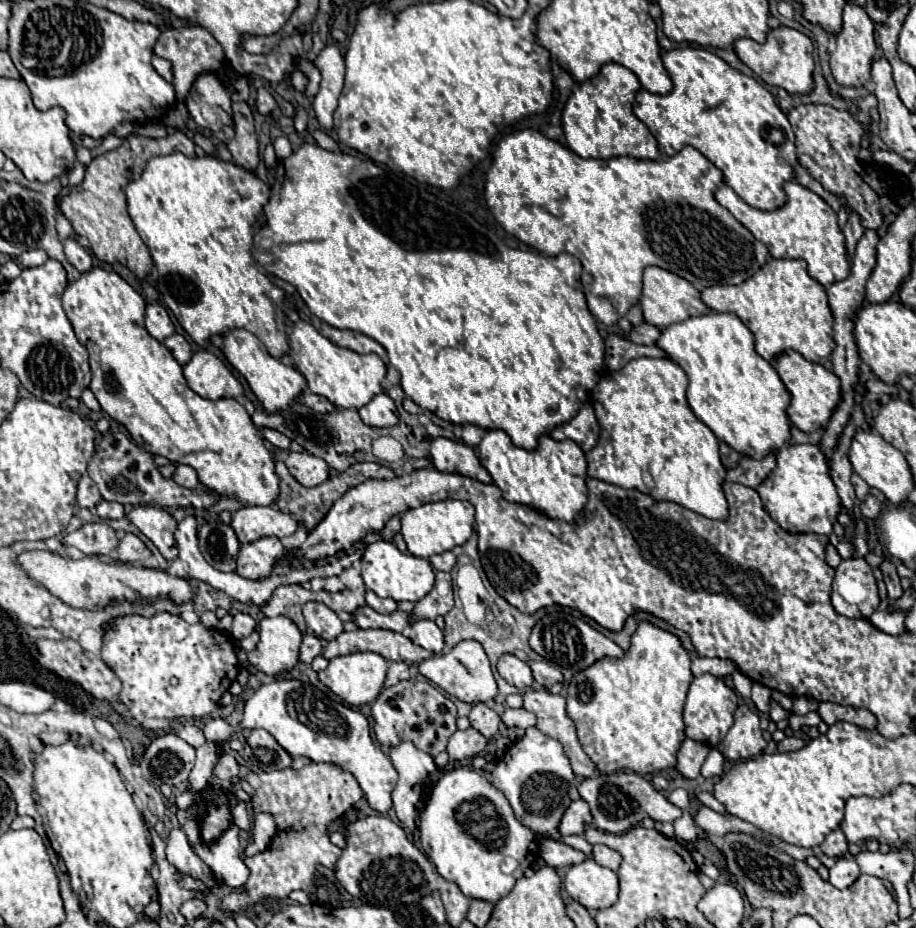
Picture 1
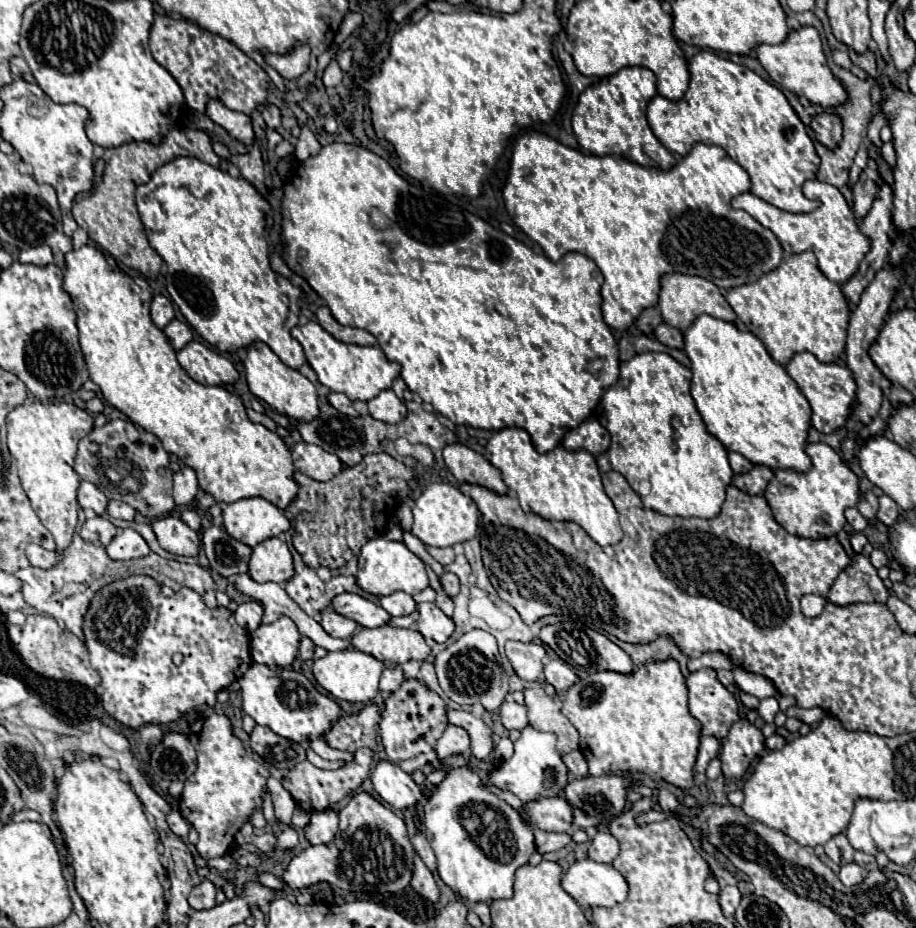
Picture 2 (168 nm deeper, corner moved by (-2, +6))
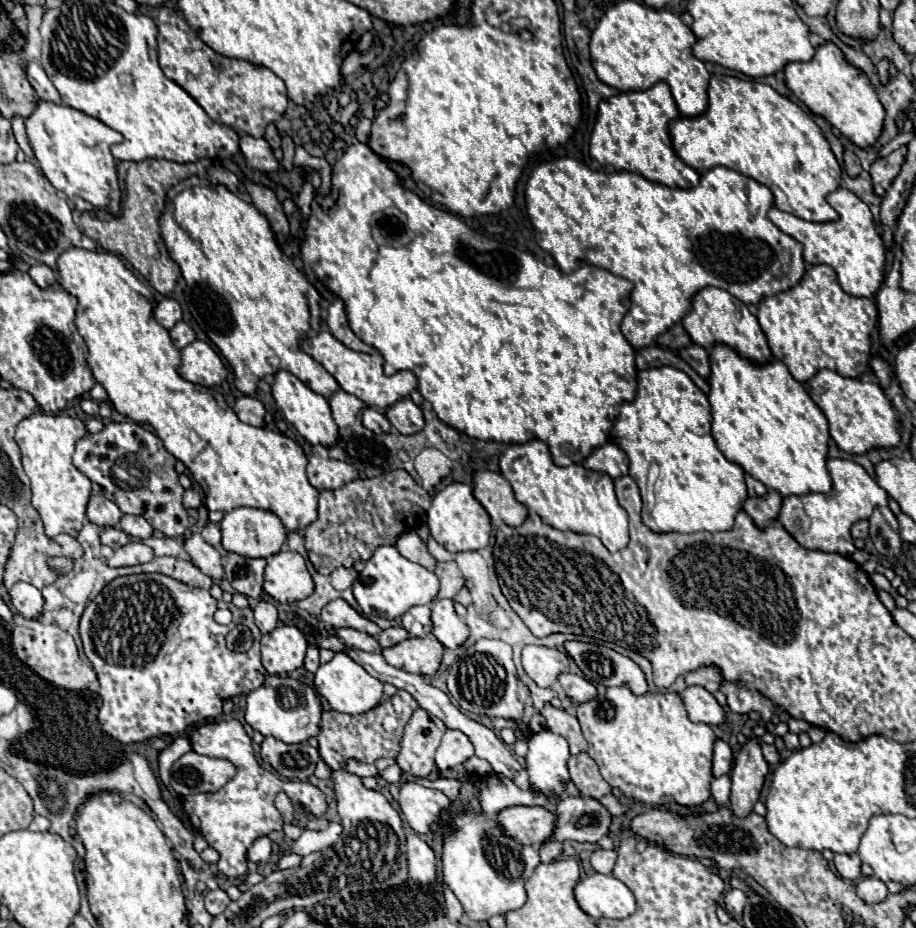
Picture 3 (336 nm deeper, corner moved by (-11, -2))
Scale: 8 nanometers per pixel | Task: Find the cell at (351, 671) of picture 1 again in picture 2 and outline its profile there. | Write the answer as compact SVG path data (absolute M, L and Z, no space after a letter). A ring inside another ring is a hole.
M343 650L343 652L327 652L323 658L313 662L315 680L335 698L347 702L371 702L379 694L379 676L383 672L383 662L373 658L371 654L359 650Z

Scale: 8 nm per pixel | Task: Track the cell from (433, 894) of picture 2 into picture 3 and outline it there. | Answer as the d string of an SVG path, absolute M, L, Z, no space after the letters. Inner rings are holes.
M408 836L408 872L420 886L432 886L436 882L436 858L430 846L418 836Z

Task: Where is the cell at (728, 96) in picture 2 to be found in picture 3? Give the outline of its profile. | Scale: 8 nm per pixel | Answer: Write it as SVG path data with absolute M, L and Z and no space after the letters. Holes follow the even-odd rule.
M726 76L712 78L708 86L708 108L700 116L694 118L680 116L672 120L668 130L676 156L682 158L696 172L704 172L714 166L728 166L770 188L770 192L774 194L774 206L778 210L794 214L808 222L836 220L836 210L826 202L826 194L834 192L840 186L842 170L816 122L806 112L802 112L800 106L780 96L768 84L732 76L730 82Z

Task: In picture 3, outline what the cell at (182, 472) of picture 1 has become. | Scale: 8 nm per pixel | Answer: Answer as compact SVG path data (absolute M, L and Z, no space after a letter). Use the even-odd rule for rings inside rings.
M188 488L188 490L184 492L182 504L184 504L186 510L190 510L190 508L200 508L200 506L202 506L202 496L200 496L200 492L194 490L194 488Z

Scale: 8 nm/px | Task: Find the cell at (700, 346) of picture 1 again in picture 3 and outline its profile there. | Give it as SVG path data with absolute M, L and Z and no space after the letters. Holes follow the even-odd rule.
M714 344L710 348L710 392L708 402L712 406L712 436L720 452L756 476L766 488L776 488L782 496L788 494L810 494L810 492L828 492L832 488L830 474L826 470L828 456L828 420L822 410L812 402L804 386L792 378L788 368L780 360L766 364L756 364L740 356L728 344Z

